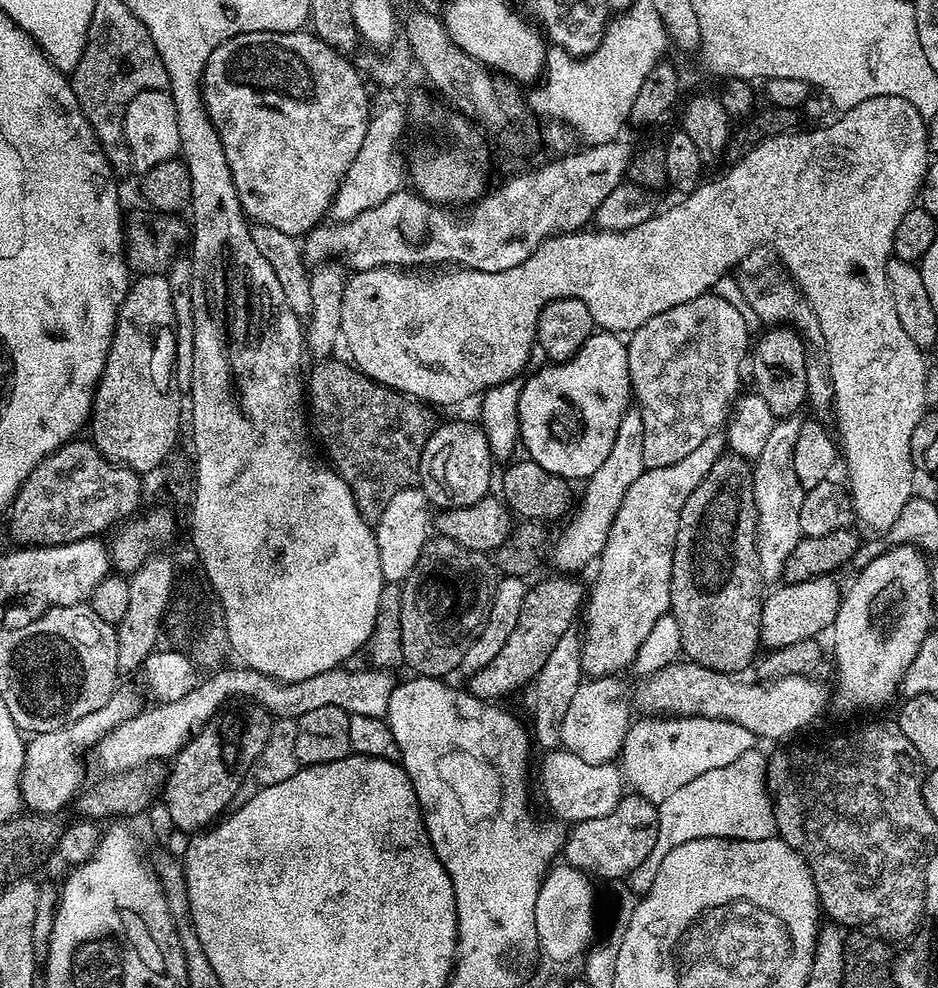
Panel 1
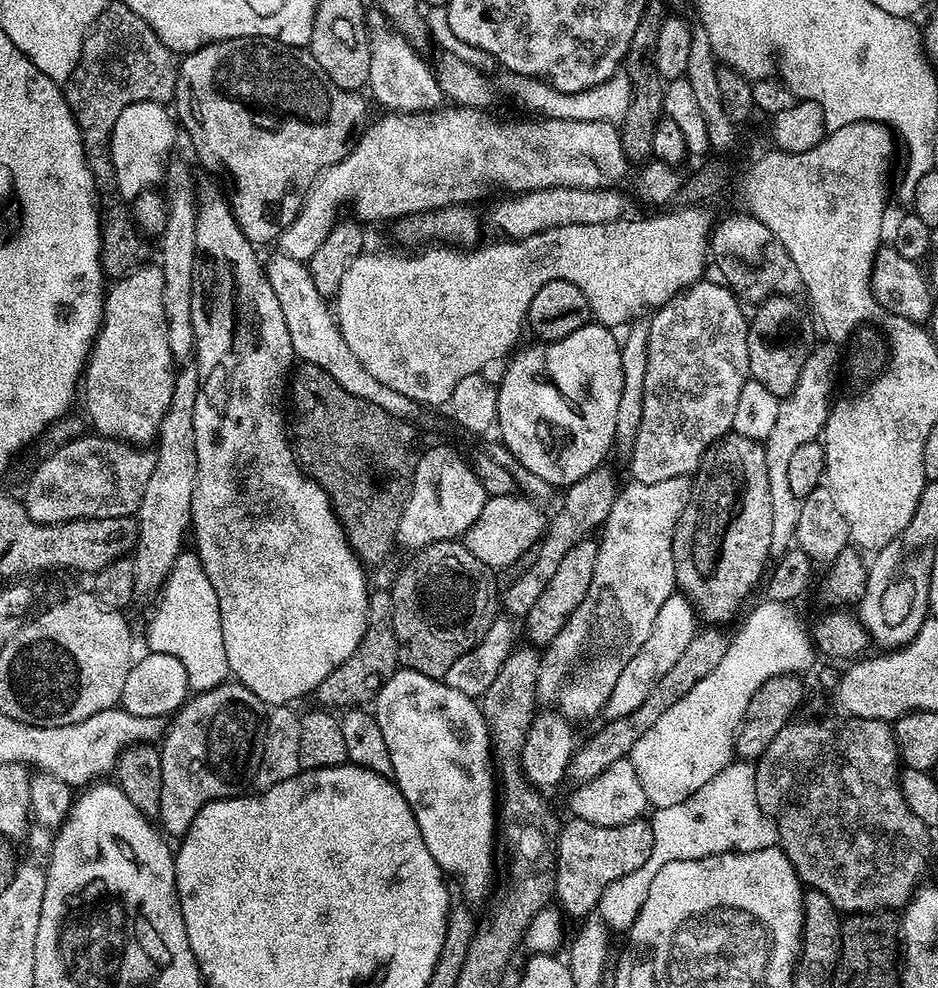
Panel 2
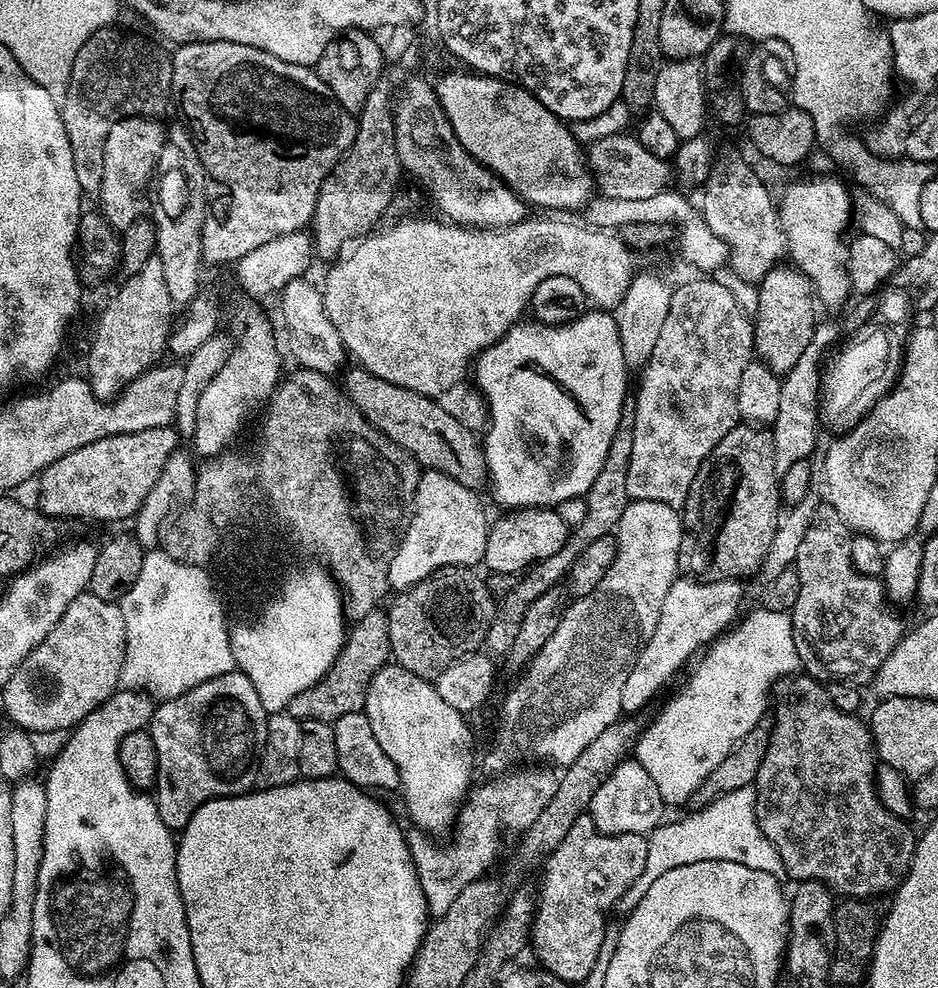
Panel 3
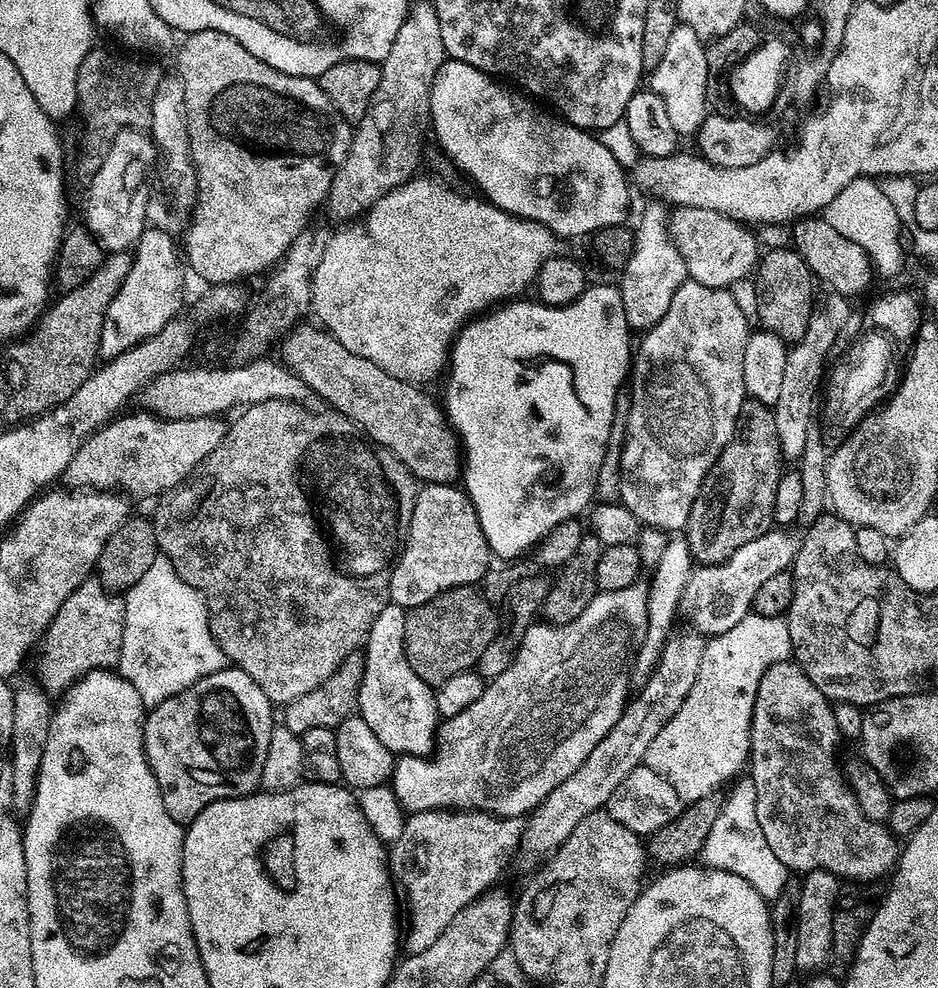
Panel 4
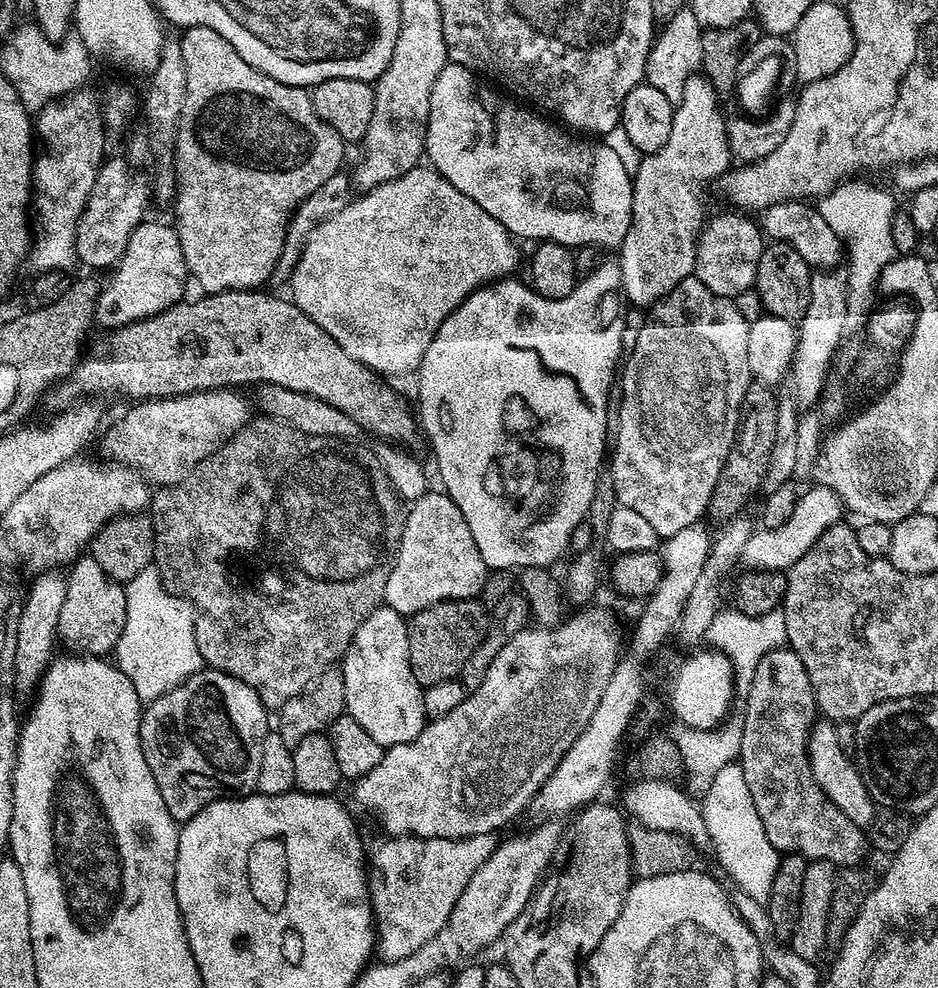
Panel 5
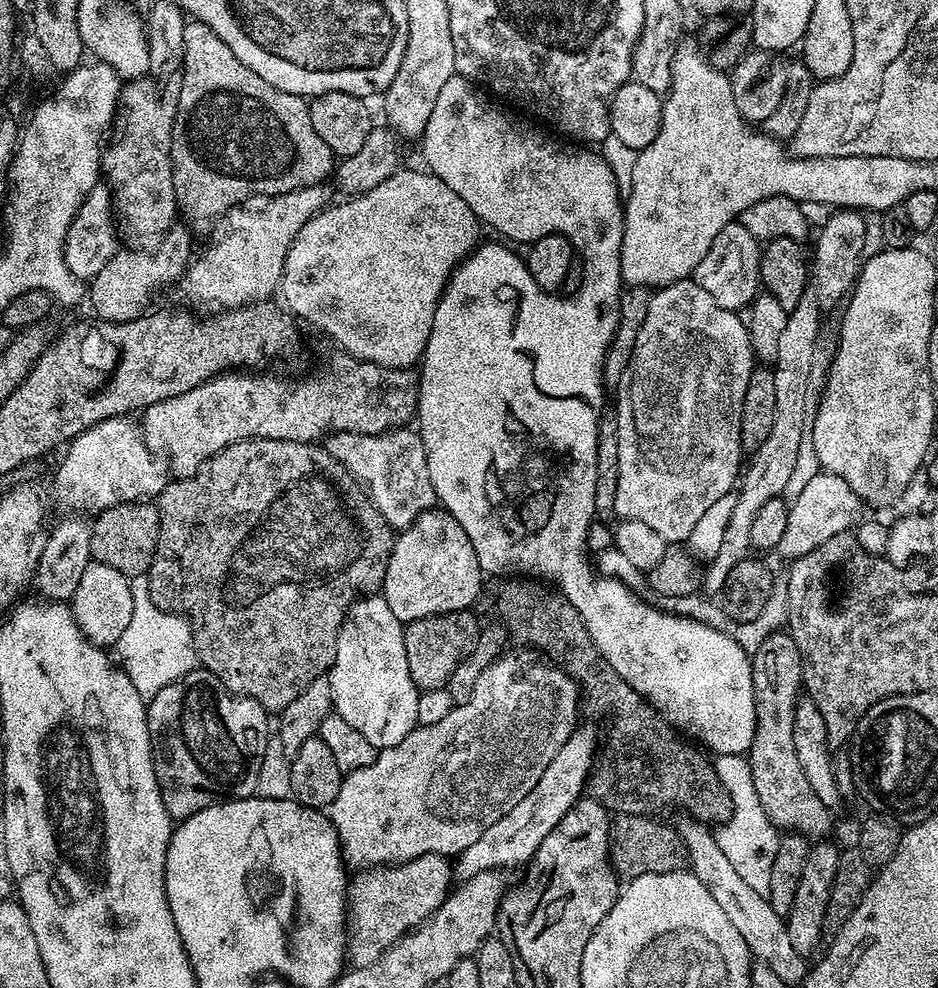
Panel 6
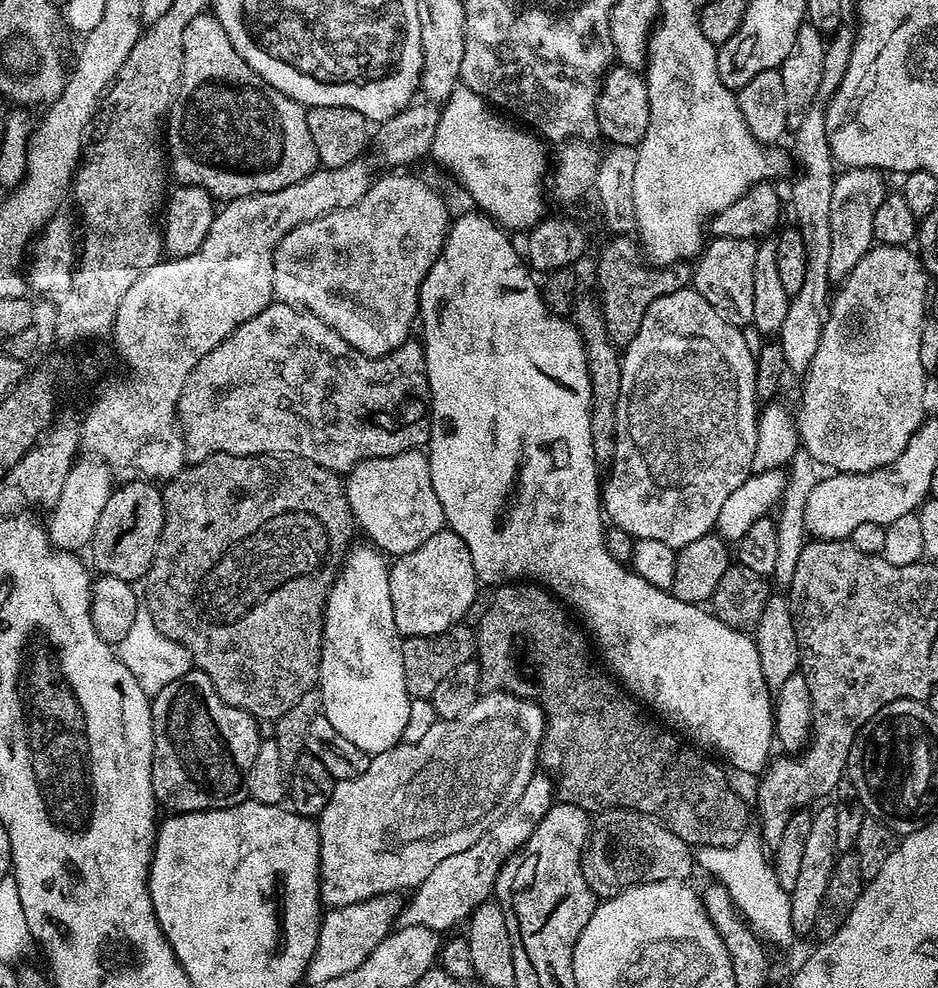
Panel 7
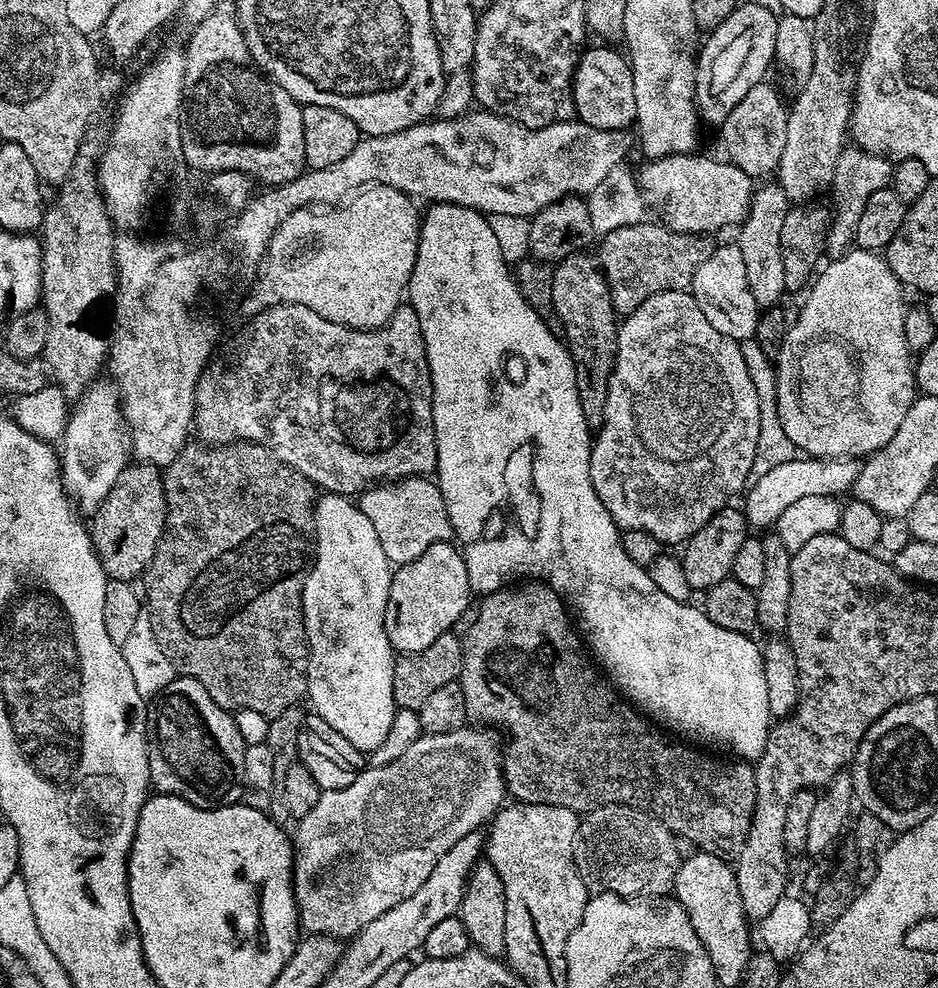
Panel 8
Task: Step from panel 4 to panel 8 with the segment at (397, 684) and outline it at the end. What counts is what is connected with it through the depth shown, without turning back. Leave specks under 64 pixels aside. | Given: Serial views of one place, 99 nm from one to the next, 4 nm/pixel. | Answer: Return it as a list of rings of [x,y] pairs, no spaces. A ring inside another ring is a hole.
[[[324,494],[315,501],[312,513],[314,525],[314,559],[304,578],[301,606],[304,607],[304,635],[308,646],[307,699],[312,699],[311,711],[321,716],[350,746],[371,754],[388,743],[388,731],[396,723],[394,702],[394,666],[397,657],[386,638],[386,606],[394,566],[378,542],[378,534],[370,518],[349,497]]]

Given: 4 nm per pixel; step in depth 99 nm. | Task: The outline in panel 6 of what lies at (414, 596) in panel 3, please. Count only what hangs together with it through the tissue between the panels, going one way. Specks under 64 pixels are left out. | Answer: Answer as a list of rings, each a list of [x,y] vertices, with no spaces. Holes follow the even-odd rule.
[[[472,610],[463,612],[447,612],[437,616],[418,618],[404,625],[404,641],[406,642],[406,663],[410,665],[410,678],[421,690],[434,690],[445,687],[454,674],[458,662],[474,650],[480,637],[482,627],[477,613]]]

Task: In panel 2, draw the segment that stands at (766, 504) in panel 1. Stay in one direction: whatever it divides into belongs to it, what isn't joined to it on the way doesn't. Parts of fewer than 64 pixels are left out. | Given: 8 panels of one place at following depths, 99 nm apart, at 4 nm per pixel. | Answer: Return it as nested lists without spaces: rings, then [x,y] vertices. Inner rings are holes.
[[[822,342],[813,347],[803,364],[802,373],[799,375],[794,390],[780,400],[775,425],[764,441],[763,447],[766,468],[769,472],[772,511],[774,513],[774,537],[776,538],[791,537],[796,531],[800,503],[791,493],[787,469],[790,467],[794,451],[804,446],[806,442],[816,440],[823,433],[832,404],[832,400],[828,396],[832,388],[832,376],[838,362],[837,348],[839,348],[837,345],[830,342]]]

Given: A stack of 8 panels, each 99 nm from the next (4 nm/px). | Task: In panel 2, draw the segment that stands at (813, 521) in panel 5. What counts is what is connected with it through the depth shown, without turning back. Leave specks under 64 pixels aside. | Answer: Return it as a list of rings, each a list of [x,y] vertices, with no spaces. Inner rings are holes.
[[[673,593],[662,604],[662,609],[658,610],[649,637],[646,638],[641,649],[631,656],[625,669],[619,674],[617,685],[605,704],[605,715],[609,719],[622,717],[642,706],[643,699],[662,680],[663,675],[668,674],[674,668],[674,663],[678,662],[679,656],[689,646],[697,631],[698,617],[692,604],[680,593]]]

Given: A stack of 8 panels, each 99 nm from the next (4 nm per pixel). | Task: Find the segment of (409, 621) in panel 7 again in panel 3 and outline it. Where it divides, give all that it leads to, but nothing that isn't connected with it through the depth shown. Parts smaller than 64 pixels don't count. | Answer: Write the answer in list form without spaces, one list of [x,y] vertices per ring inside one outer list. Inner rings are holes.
[[[431,470],[421,471],[408,529],[394,554],[394,562],[390,562],[389,589],[403,590],[414,586],[440,568],[449,568],[459,564],[476,566],[483,561],[490,519],[488,520],[487,514],[484,513],[483,502],[476,496],[479,495],[473,489],[462,486],[462,482],[450,478],[450,474]]]

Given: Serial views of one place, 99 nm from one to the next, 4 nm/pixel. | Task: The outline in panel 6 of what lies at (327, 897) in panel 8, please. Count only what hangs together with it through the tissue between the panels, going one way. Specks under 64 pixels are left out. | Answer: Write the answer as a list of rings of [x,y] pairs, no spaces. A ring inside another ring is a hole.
[[[505,651],[494,663],[486,666],[482,674],[478,674],[474,694],[470,694],[466,702],[456,704],[437,724],[421,724],[413,728],[410,734],[406,734],[406,738],[402,738],[402,742],[398,742],[398,746],[379,749],[376,760],[369,768],[354,770],[345,775],[342,786],[338,790],[338,798],[334,798],[330,806],[330,819],[340,839],[340,855],[344,857],[344,863],[349,869],[367,870],[383,865],[385,862],[413,860],[431,852],[439,856],[455,857],[462,850],[466,850],[470,842],[478,842],[478,838],[487,828],[494,826],[494,822],[498,822],[502,814],[510,814],[510,810],[514,810],[514,806],[518,806],[518,802],[522,802],[522,798],[526,798],[526,794],[530,794],[530,790],[538,786],[538,778],[542,778],[542,770],[546,770],[546,766],[554,762],[554,754],[562,750],[564,743],[572,737],[578,727],[578,721],[576,721],[578,688],[577,685],[576,688],[572,685],[575,683],[571,679],[566,678],[563,668],[559,666],[543,668],[540,664],[532,664],[531,658],[527,656],[529,653],[524,652]]]

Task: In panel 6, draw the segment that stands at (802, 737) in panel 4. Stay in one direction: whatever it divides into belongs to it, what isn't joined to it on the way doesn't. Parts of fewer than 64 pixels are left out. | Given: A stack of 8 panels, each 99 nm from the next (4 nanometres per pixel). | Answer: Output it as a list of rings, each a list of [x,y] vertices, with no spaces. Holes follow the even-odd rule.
[[[787,631],[771,632],[751,653],[752,685],[754,686],[754,702],[756,703],[756,729],[754,738],[748,745],[746,759],[750,766],[750,774],[754,778],[754,790],[758,794],[758,802],[762,802],[762,810],[770,818],[777,830],[785,833],[796,833],[807,837],[809,841],[820,842],[832,828],[830,809],[818,802],[818,794],[810,790],[810,782],[806,782],[806,774],[802,774],[802,766],[798,766],[798,754],[794,754],[794,710],[798,693],[804,683],[804,663],[800,657],[794,638]]]

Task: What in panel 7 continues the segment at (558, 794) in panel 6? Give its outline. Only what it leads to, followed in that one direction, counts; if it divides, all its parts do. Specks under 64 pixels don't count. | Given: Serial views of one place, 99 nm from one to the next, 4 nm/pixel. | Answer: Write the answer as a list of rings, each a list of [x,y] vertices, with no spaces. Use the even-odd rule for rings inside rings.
[[[537,774],[530,778],[530,786],[522,790],[522,798],[505,814],[490,826],[474,842],[474,846],[466,846],[466,850],[458,850],[458,854],[450,854],[450,858],[442,858],[430,874],[411,893],[412,901],[402,908],[402,920],[405,925],[422,926],[435,932],[445,933],[455,920],[467,921],[472,911],[493,895],[496,879],[502,866],[520,847],[526,843],[530,834],[538,826],[538,822],[548,813],[554,803],[554,780],[551,775]]]

